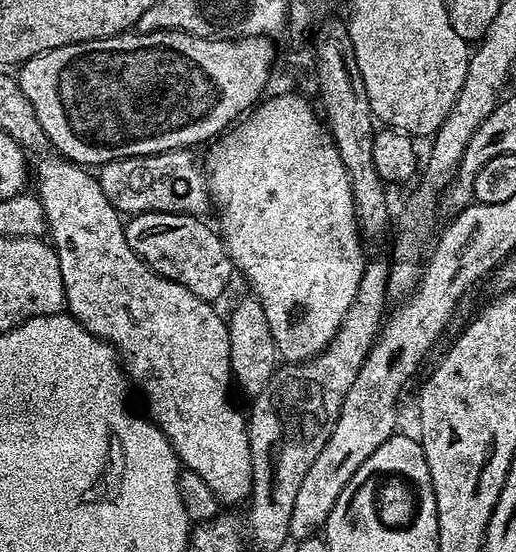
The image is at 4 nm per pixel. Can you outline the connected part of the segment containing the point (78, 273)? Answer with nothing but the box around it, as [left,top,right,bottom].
[32,154,256,505]

